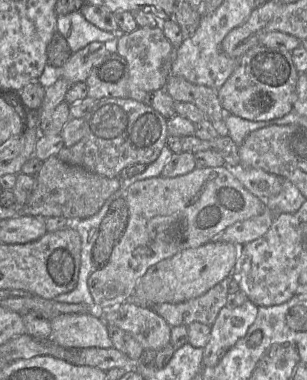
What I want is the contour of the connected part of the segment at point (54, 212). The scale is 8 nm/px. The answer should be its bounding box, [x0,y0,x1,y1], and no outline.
[21,156,120,221]

